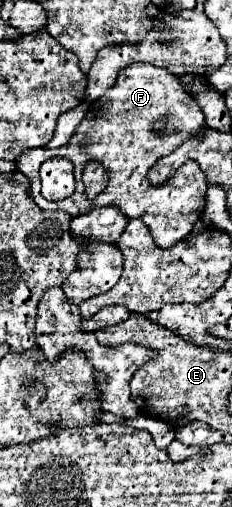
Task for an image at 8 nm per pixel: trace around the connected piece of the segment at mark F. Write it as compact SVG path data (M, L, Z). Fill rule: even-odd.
M133 63L131 67L125 67L119 73L117 83L101 99L89 105L85 119L77 127L68 145L54 149L29 149L17 161L17 169L23 171L23 175L31 181L33 201L41 209L51 209L51 211L59 209L75 217L75 215L85 215L97 207L115 205L121 209L123 215L127 215L127 219L141 219L149 227L157 247L169 249L177 241L185 239L191 233L193 223L201 217L201 211L205 207L205 191L207 191L205 173L201 171L197 161L187 161L167 185L153 187L147 179L147 171L155 161L173 153L191 135L201 135L203 131L205 131L203 113L197 107L193 95L185 93L177 77L149 63ZM161 117L167 121L167 129L163 137L151 131L151 123ZM58 156L73 163L77 189L71 197L53 203L43 199L39 191L39 167L43 165L45 159ZM90 160L103 163L105 169L109 171L109 185L95 199L87 199L81 181L83 167Z

